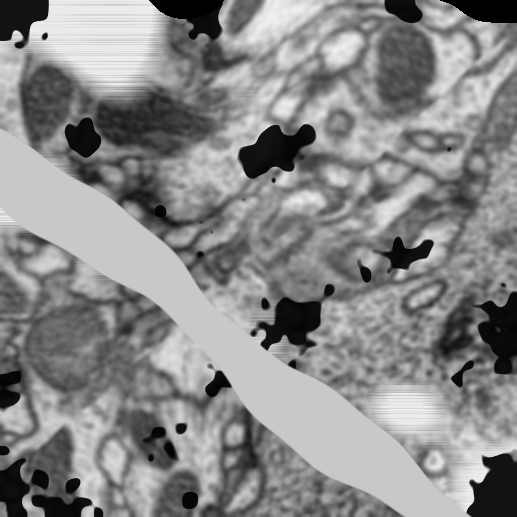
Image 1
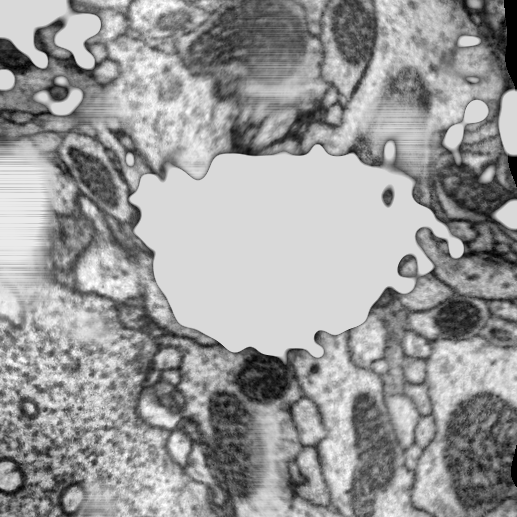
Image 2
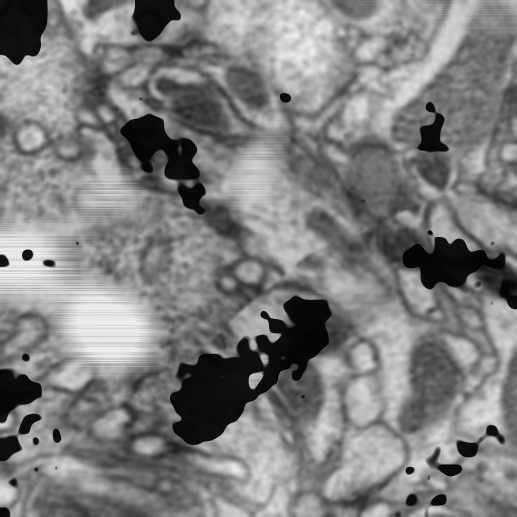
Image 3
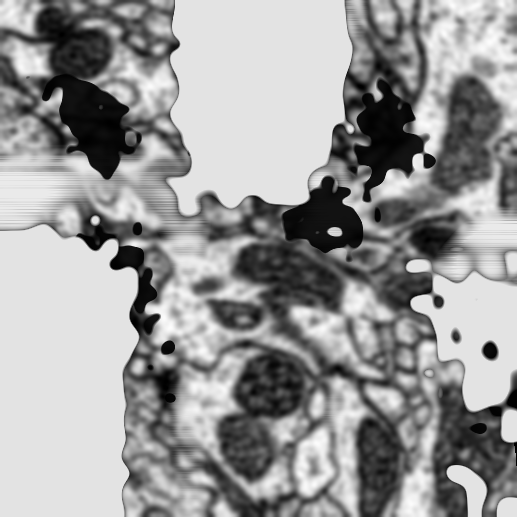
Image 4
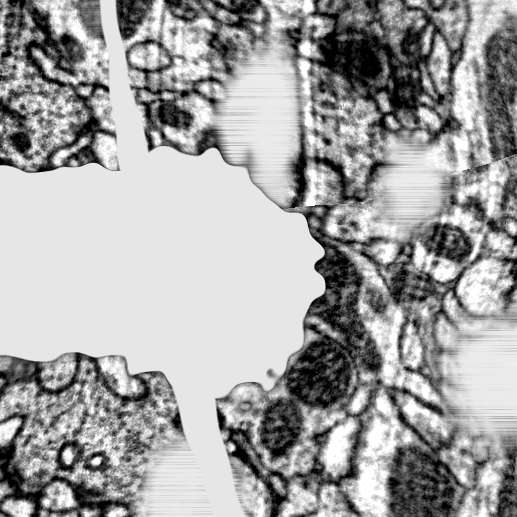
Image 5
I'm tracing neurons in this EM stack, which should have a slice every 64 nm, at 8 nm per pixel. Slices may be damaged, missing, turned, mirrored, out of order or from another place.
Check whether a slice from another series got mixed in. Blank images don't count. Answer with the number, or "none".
none

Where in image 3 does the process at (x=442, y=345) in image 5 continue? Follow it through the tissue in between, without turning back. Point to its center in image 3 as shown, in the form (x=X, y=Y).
(x=462, y=297)

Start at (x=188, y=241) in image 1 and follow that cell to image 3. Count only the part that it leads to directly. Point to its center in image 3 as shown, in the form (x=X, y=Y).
(x=304, y=124)

